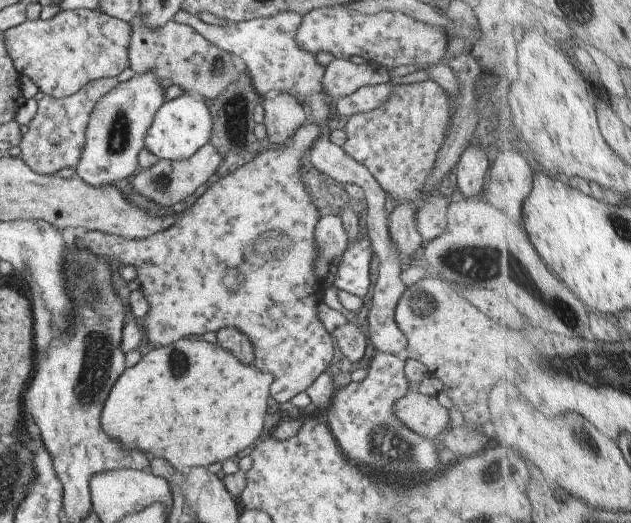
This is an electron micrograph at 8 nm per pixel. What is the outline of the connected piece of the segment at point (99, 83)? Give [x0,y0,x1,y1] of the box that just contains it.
[18,77,119,176]

